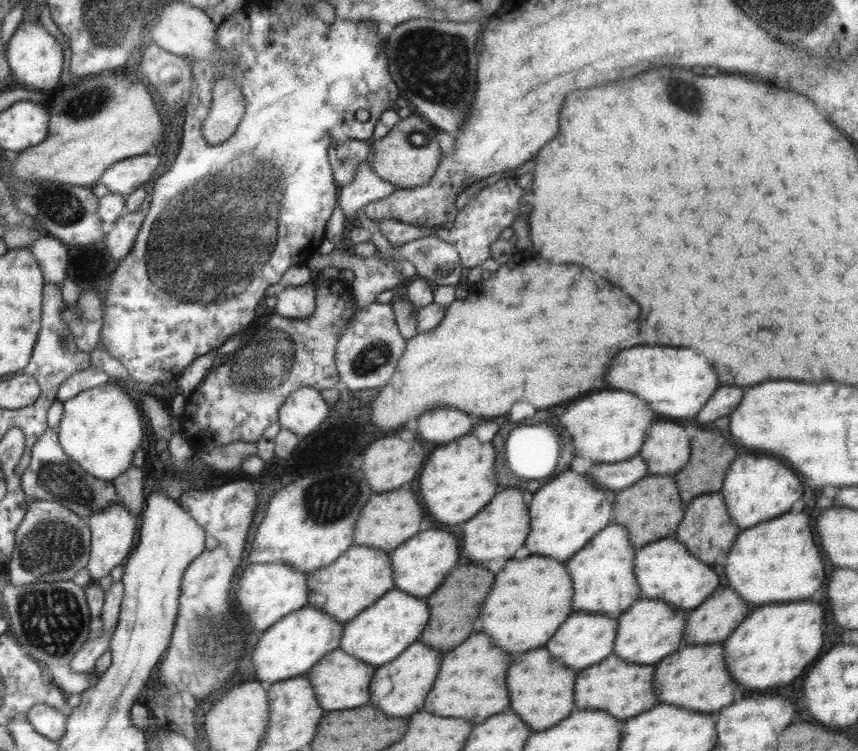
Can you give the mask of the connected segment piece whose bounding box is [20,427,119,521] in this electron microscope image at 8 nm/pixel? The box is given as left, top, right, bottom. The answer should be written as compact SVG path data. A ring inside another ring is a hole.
M50 427L34 443L30 464L20 476L28 504L36 500L60 503L61 506L78 514L78 517L83 520L88 521L92 514L105 510L111 506L111 503L119 501L113 482L102 481L89 475L77 462L74 462L64 452L58 432Z

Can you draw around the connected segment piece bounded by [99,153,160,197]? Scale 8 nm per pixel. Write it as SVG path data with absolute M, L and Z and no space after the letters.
M148 153L125 158L106 169L99 183L104 184L111 193L122 194L125 197L148 182L158 164L160 158Z

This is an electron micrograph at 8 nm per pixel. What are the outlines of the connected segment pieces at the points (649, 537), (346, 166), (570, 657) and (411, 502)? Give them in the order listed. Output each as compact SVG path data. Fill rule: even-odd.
M649 474L616 494L612 522L626 526L632 547L642 549L654 540L674 535L685 516L685 508L674 476Z
M339 127L330 128L330 132L328 161L335 181L341 187L354 180L354 174L362 162L371 163L373 148L369 140L350 139Z
M574 611L571 616L560 625L558 631L546 644L546 650L558 658L562 664L577 672L589 666L602 662L614 652L614 641L618 630L618 619L602 615L601 613L590 613L587 611Z
M392 490L388 494L372 494L368 504L362 508L354 530L354 545L373 547L390 554L398 546L422 530L420 522L424 510L412 490Z

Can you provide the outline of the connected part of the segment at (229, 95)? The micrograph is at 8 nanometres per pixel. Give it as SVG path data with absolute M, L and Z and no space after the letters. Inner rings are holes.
M219 70L219 78L212 85L211 109L202 123L203 138L211 146L223 144L231 138L246 111L246 98L240 86L224 79L223 75Z

